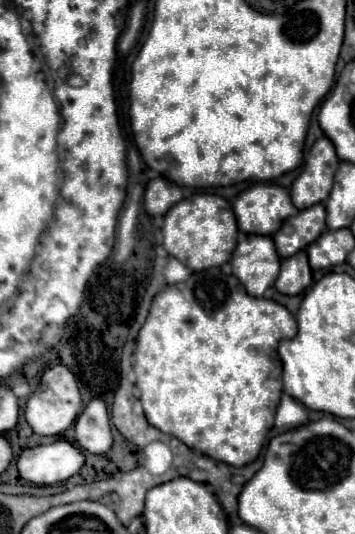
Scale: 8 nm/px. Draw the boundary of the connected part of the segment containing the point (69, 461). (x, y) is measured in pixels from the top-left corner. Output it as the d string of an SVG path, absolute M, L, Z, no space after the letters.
M54 441L50 445L38 445L38 447L32 447L32 449L24 449L16 463L18 463L18 473L20 473L22 479L26 479L30 483L36 483L36 485L54 485L54 483L66 481L72 475L76 475L84 467L86 457L72 443Z

